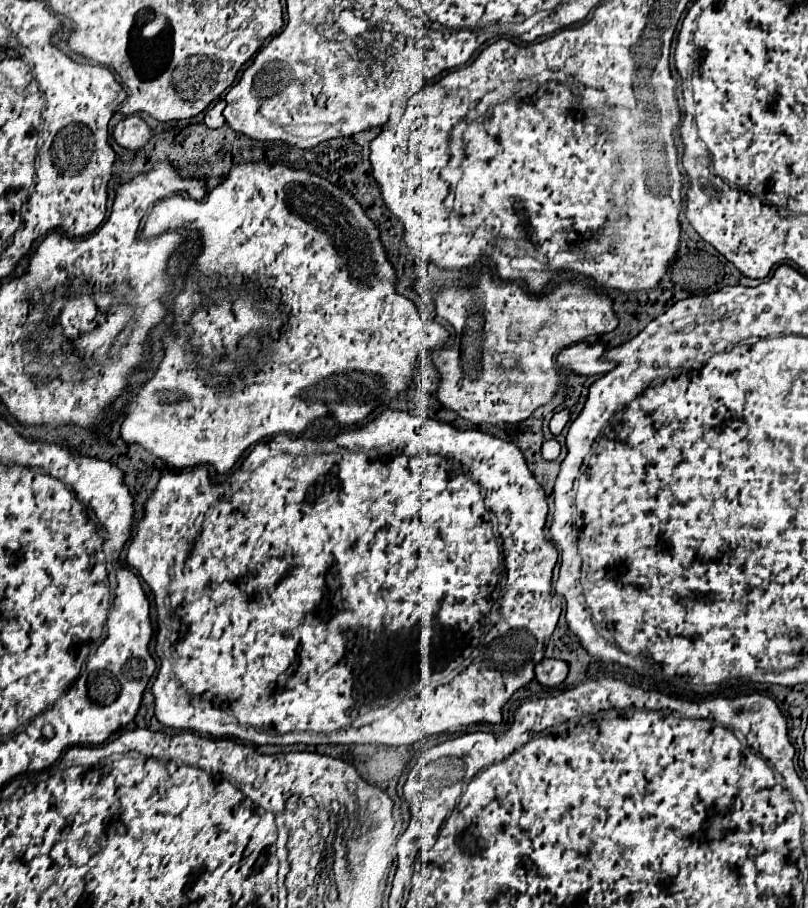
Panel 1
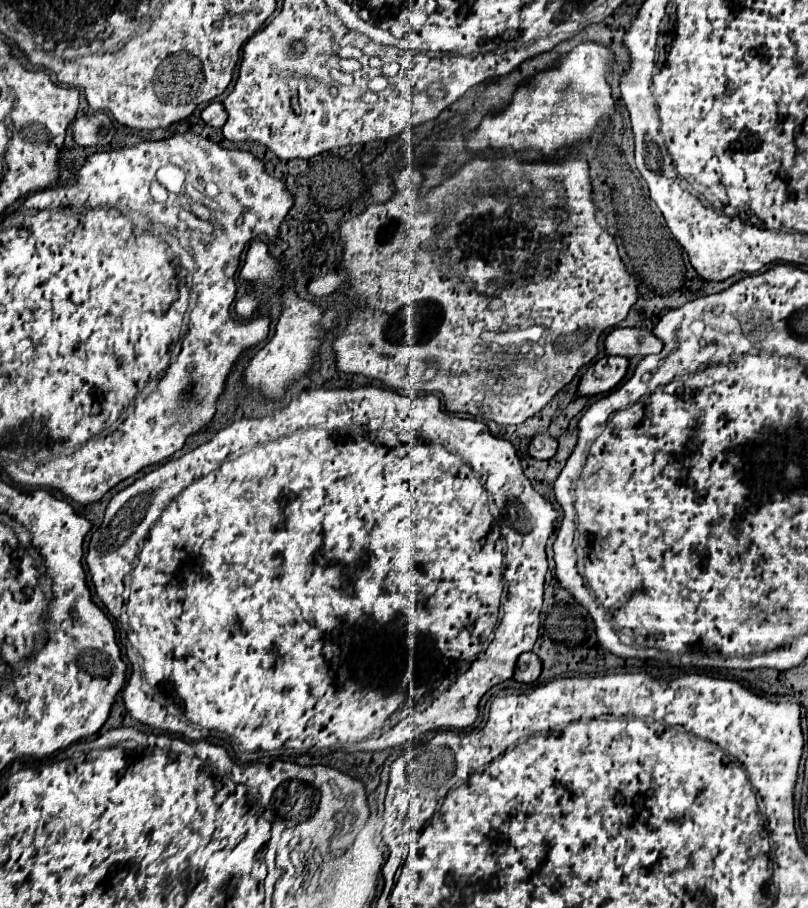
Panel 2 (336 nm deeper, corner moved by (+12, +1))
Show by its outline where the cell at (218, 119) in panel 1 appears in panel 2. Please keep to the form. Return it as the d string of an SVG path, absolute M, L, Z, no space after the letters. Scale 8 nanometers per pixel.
M210 102L210 104L202 110L202 120L204 120L208 126L222 128L222 126L224 126L224 122L226 122L224 106L222 106L220 102Z

